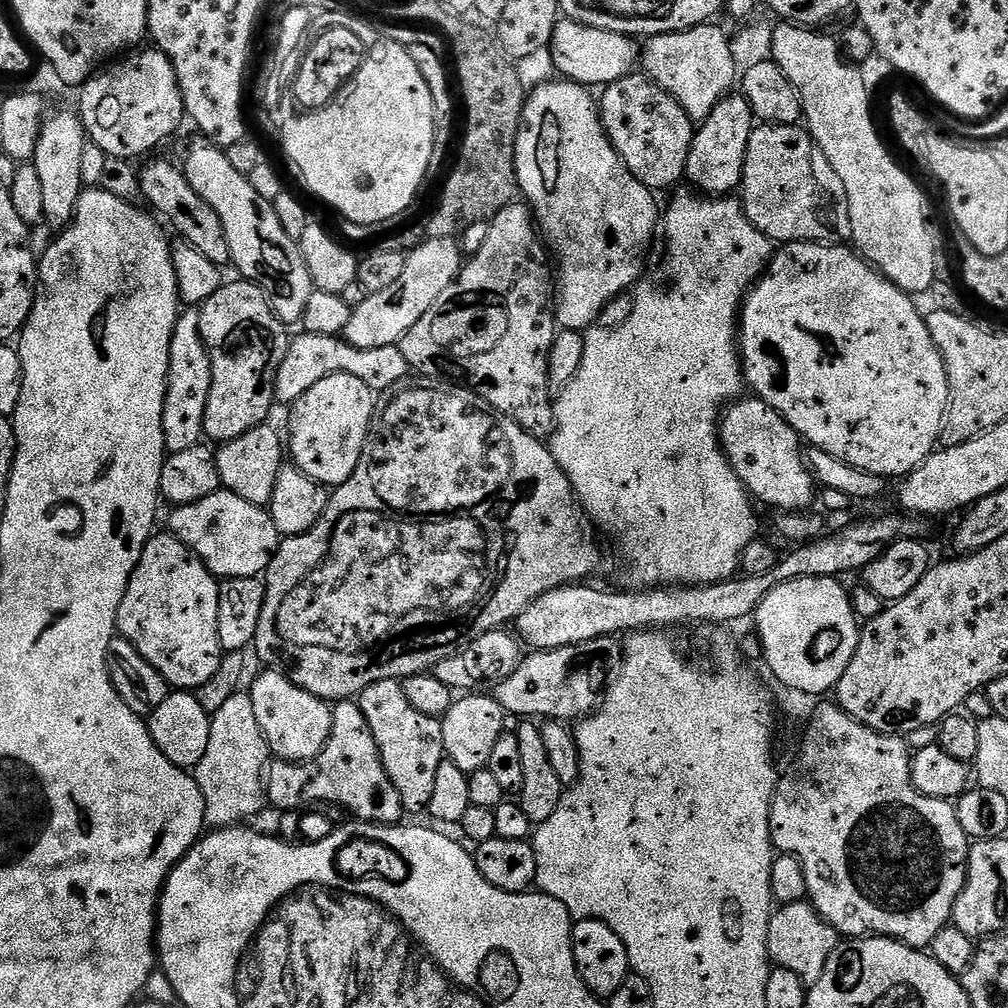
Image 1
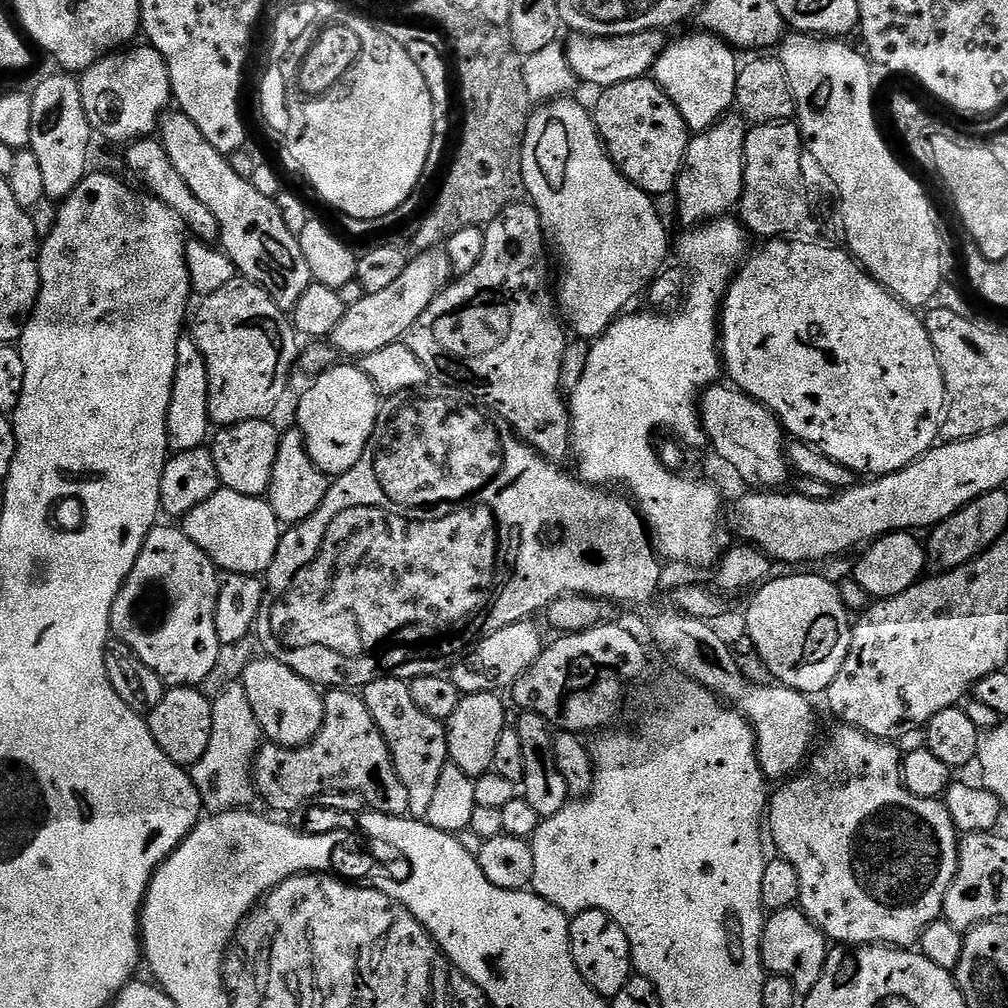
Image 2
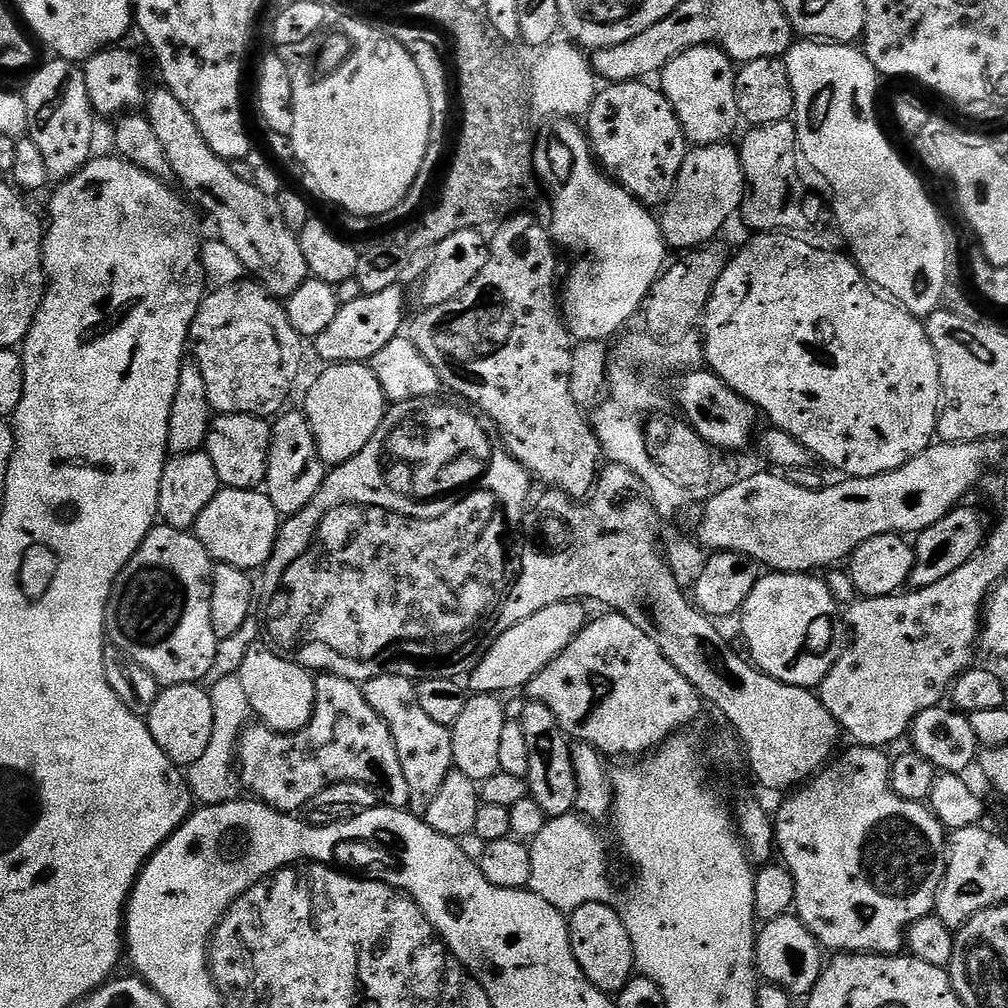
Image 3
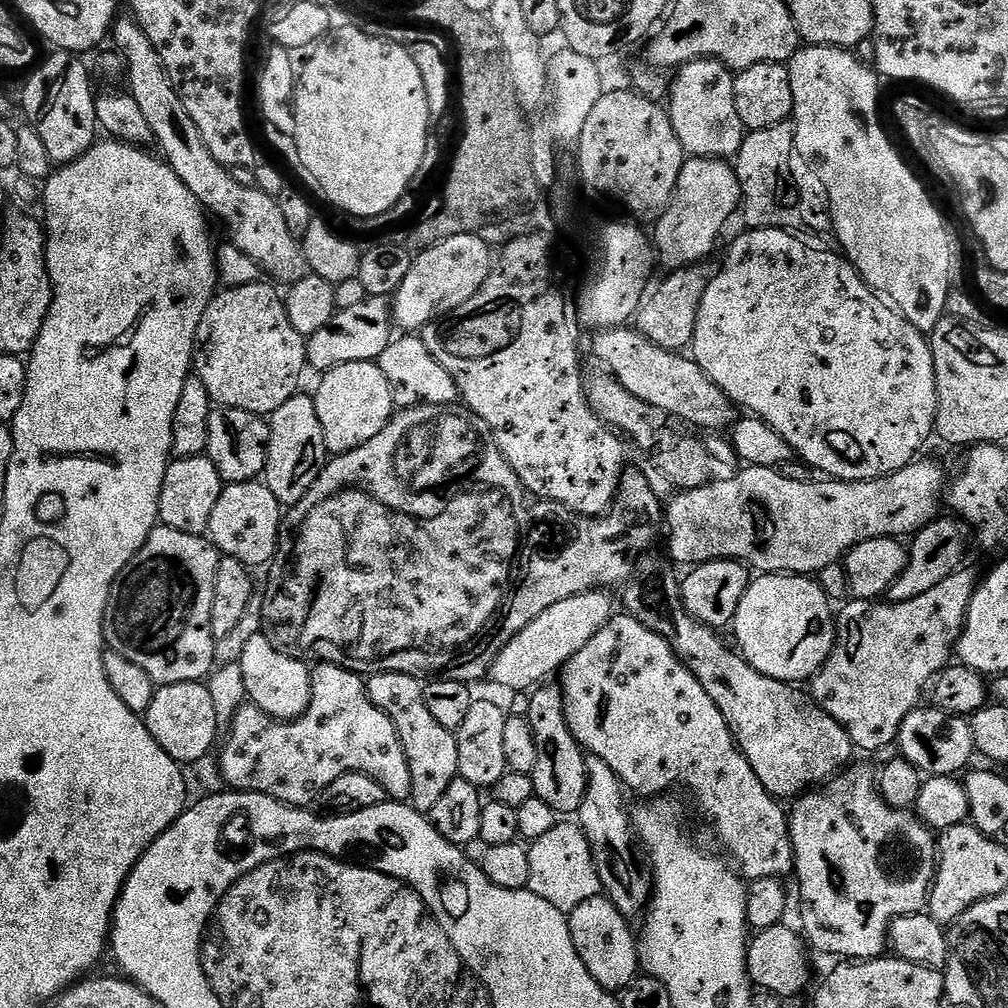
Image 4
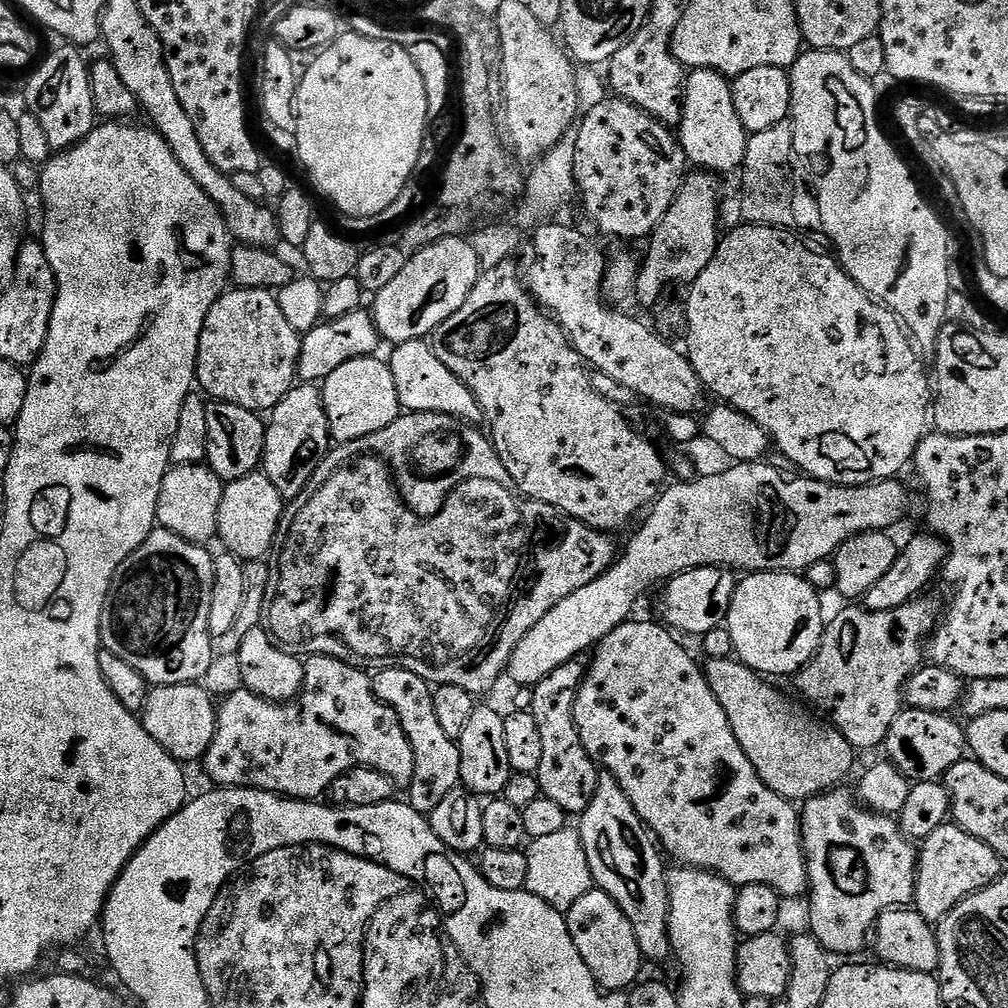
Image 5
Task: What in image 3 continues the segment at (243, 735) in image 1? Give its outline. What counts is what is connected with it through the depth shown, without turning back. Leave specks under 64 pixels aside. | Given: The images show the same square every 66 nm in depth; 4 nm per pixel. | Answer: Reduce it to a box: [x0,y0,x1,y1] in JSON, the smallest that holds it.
[186,675,254,805]

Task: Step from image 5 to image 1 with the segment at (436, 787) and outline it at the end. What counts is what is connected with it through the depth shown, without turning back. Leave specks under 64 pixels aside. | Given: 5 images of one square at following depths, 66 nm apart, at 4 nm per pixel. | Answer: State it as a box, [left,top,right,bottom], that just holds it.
[358,680,446,813]

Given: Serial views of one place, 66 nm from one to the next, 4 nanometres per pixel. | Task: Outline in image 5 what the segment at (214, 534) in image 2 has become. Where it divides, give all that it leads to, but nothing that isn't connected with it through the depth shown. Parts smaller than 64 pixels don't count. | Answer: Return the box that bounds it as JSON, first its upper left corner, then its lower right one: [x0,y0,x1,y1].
[216,471,286,562]

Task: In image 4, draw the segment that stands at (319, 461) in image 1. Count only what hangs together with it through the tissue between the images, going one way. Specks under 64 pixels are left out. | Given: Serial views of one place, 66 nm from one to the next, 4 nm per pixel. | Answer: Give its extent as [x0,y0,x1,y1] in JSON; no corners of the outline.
[314,362,394,453]

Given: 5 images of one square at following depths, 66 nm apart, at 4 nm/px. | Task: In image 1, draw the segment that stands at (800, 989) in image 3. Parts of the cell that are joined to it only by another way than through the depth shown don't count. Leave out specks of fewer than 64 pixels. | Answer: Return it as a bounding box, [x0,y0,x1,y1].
[767,903,838,985]

